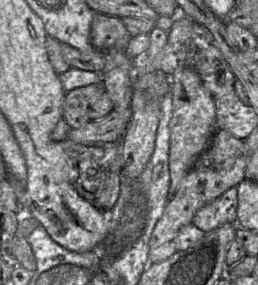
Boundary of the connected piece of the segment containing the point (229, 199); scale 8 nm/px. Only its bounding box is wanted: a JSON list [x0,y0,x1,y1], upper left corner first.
[192,186,237,233]

